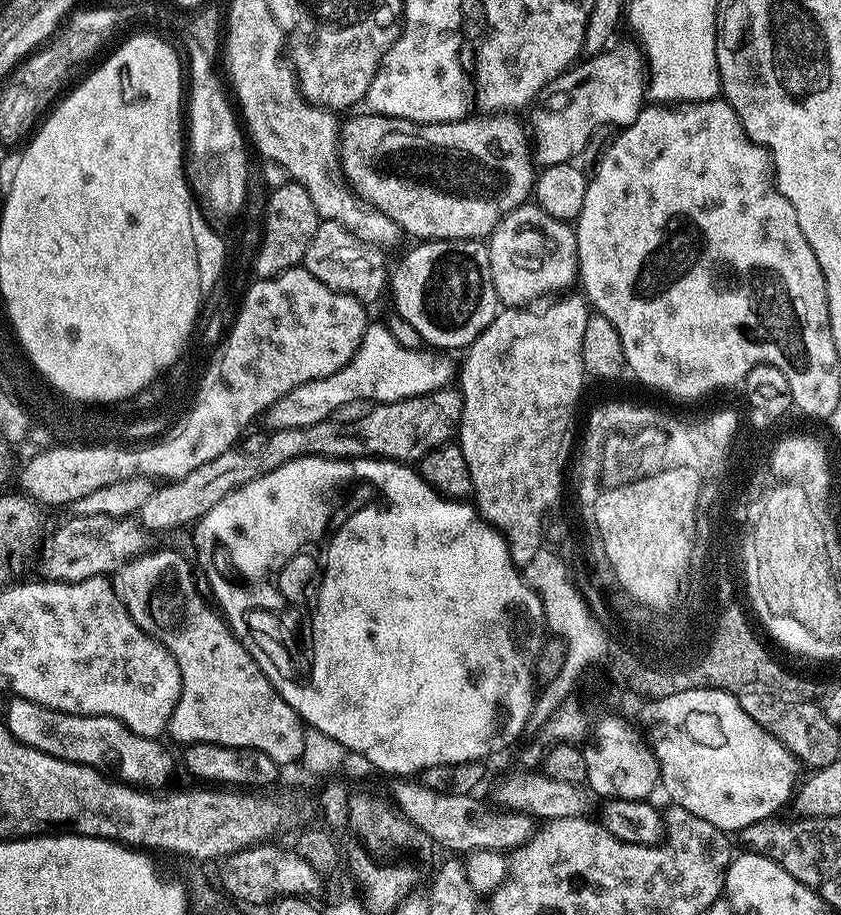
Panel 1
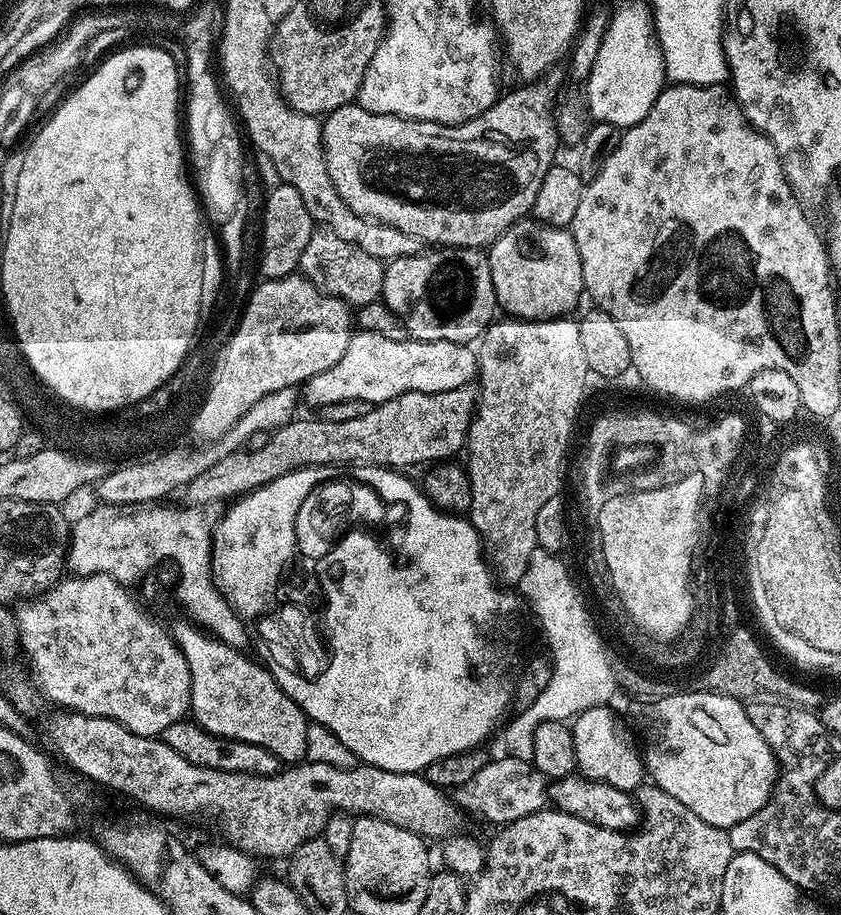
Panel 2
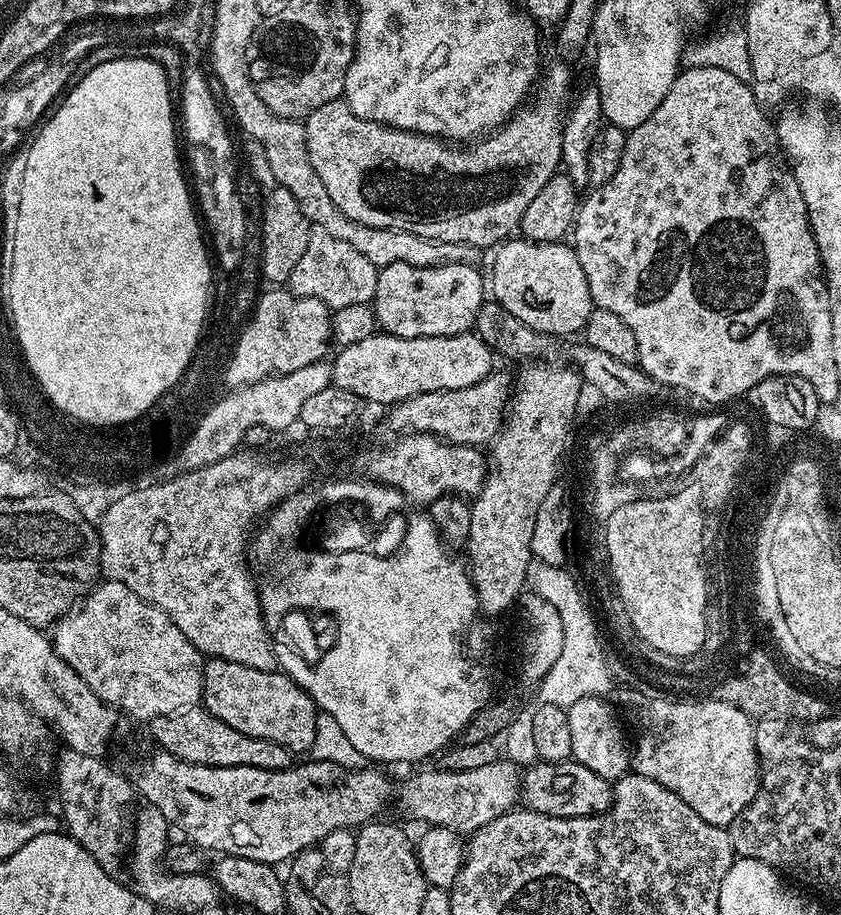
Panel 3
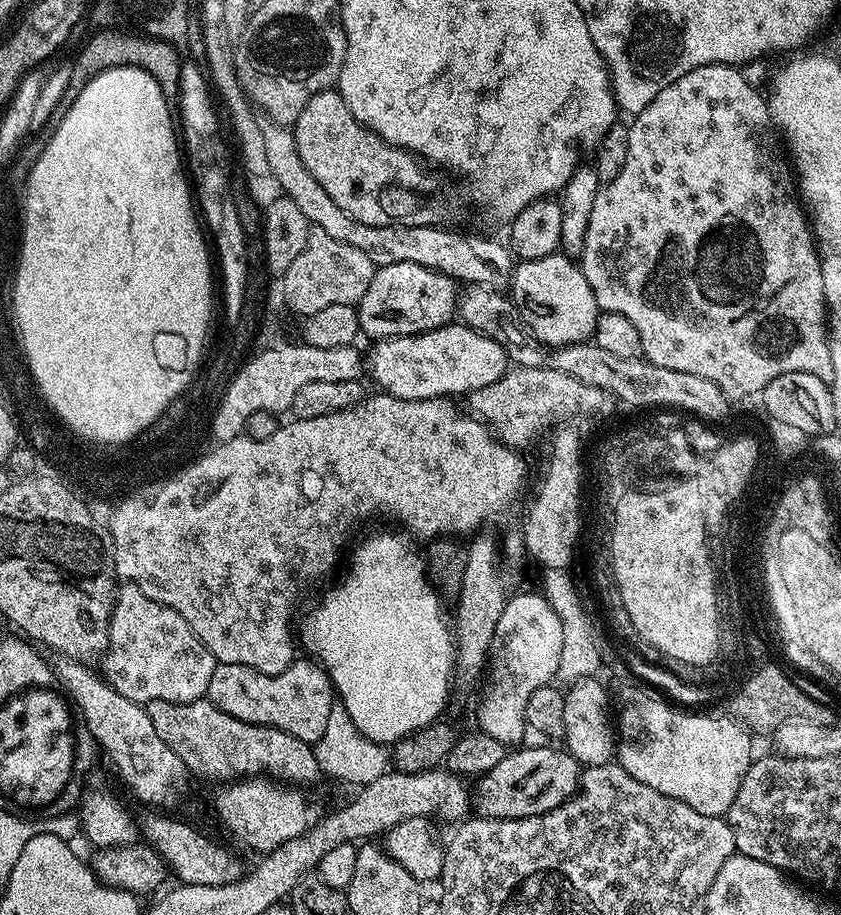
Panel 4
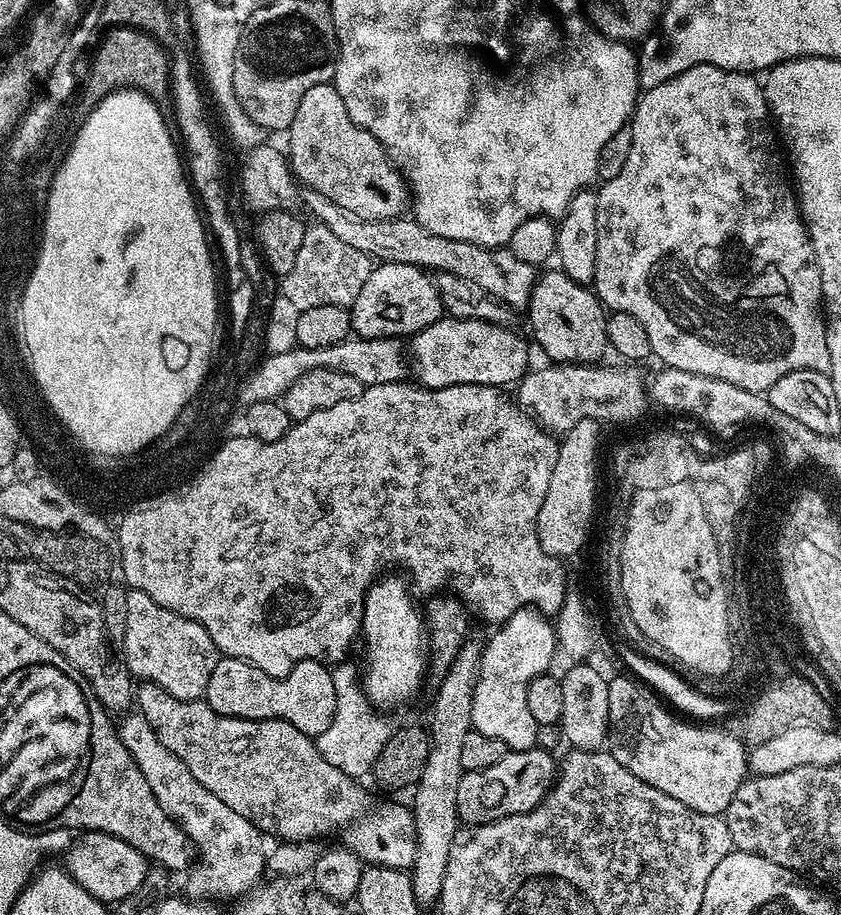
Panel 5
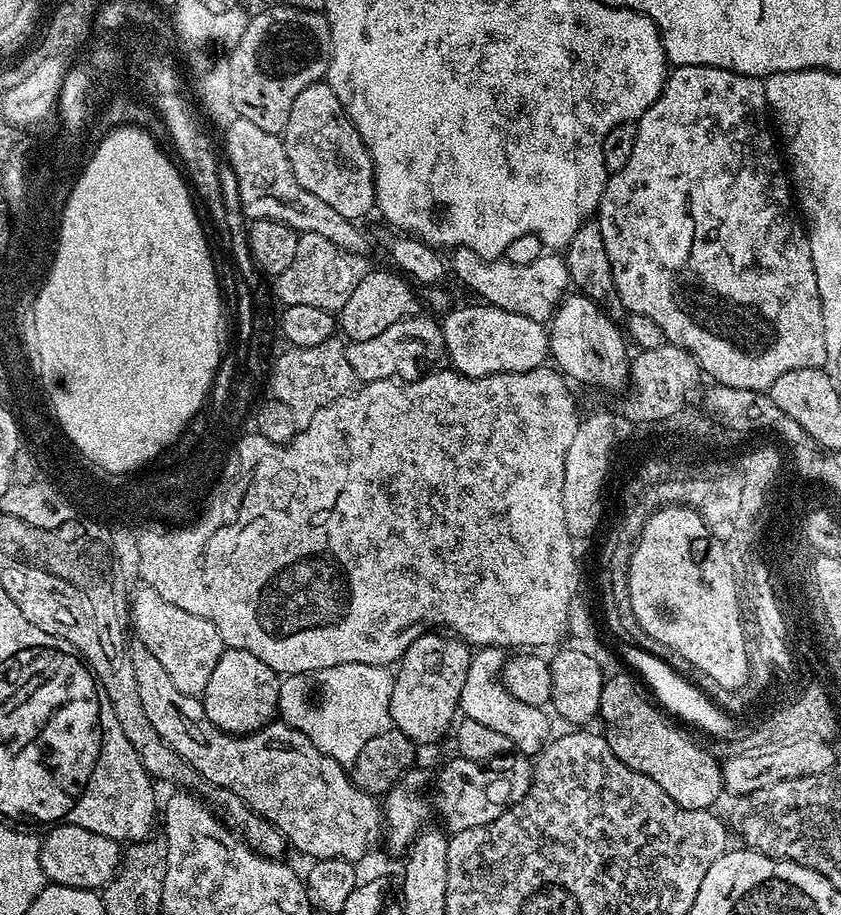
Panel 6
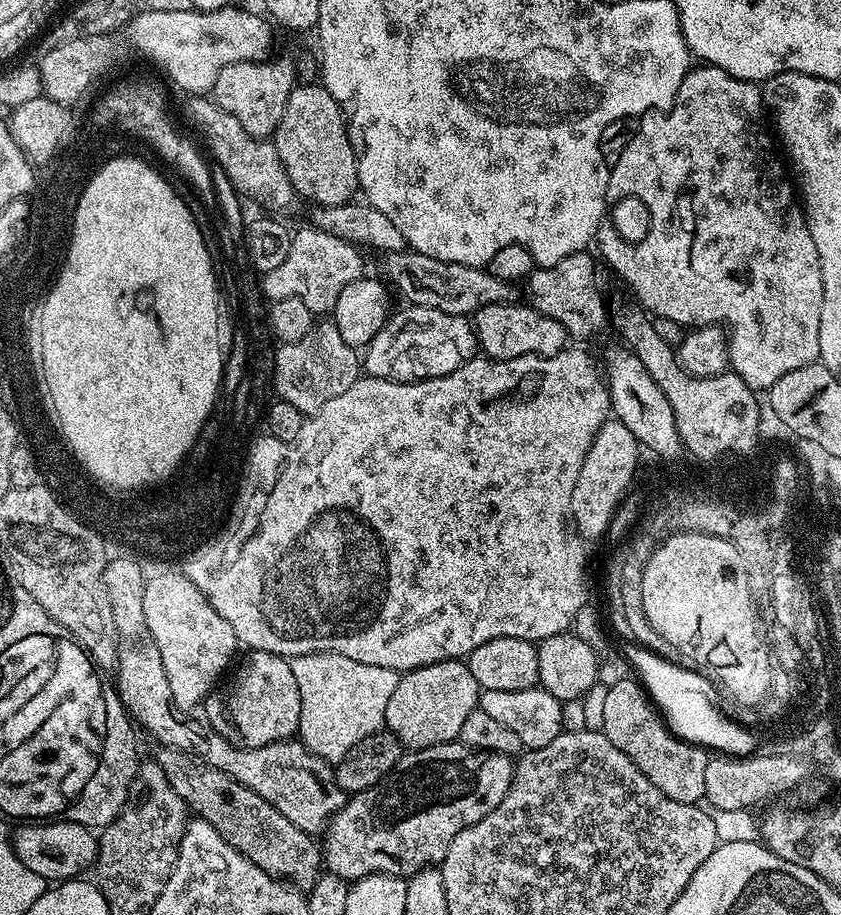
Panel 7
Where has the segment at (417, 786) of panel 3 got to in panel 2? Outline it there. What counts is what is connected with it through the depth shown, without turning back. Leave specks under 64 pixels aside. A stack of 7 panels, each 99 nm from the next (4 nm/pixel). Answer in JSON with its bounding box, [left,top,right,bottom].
[455,754,550,826]

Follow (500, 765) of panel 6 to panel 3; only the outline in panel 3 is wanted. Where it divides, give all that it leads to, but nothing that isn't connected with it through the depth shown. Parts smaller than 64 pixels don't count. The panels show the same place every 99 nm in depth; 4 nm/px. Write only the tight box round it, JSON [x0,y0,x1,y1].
[520,760,612,816]

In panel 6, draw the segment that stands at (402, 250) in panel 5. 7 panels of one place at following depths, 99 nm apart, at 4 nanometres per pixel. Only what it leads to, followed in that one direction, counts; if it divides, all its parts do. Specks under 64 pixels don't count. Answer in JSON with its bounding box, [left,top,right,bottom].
[450,248,571,324]

